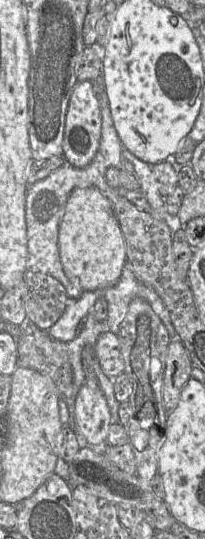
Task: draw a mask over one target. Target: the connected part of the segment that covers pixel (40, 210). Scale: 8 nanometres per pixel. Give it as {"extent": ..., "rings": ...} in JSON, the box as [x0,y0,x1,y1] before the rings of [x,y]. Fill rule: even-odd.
{"extent":[25,84,152,299],"rings":[[[102,84],[100,91],[100,107],[102,118],[102,135],[99,149],[92,162],[84,168],[72,167],[65,164],[52,172],[45,179],[29,186],[25,202],[25,218],[28,237],[27,271],[48,274],[57,279],[66,289],[69,298],[77,299],[83,292],[65,273],[59,255],[59,227],[65,213],[66,204],[71,193],[78,188],[95,187],[108,200],[115,197],[124,197],[139,210],[152,213],[151,207],[141,190],[126,190],[124,188],[111,188],[106,182],[106,171],[110,167],[123,169],[122,150],[114,122],[111,116],[107,94]]]}

